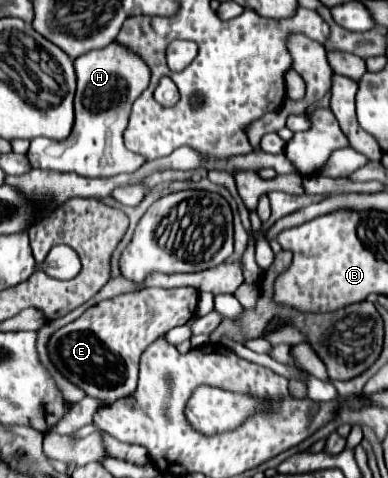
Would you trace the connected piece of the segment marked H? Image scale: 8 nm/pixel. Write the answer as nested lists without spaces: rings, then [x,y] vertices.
[[[113,42],[111,46],[91,50],[75,60],[77,94],[75,94],[75,126],[69,138],[53,142],[47,138],[31,140],[27,158],[33,168],[75,172],[89,178],[105,178],[121,172],[139,170],[145,160],[123,146],[123,132],[129,122],[135,98],[147,88],[151,70],[147,62],[127,46]]]

